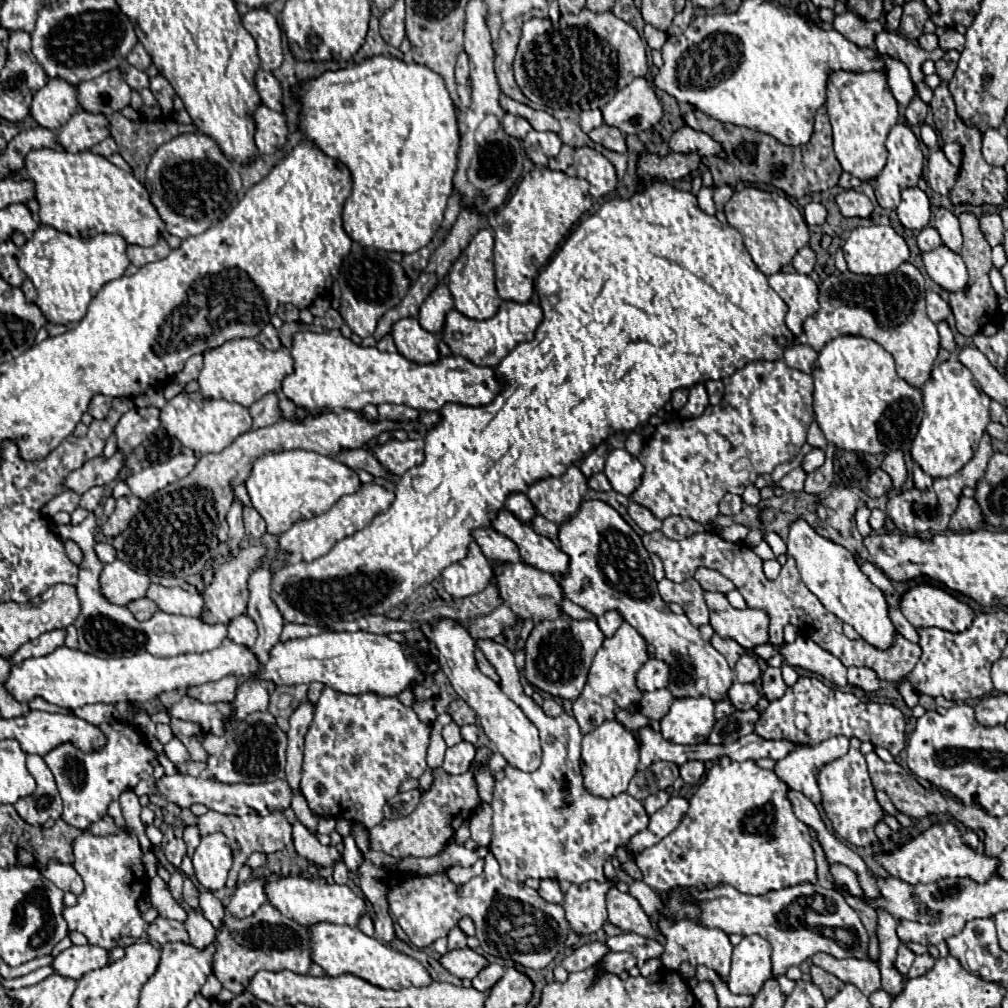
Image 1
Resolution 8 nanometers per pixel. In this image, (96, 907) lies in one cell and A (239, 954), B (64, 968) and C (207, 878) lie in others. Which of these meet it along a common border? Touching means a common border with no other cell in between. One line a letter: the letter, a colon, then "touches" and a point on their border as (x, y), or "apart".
A: apart
B: touches (99, 945)
C: apart

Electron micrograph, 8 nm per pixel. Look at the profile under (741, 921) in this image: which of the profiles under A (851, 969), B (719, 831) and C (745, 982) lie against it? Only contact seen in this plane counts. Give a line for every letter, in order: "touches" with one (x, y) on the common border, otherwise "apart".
A: touches (838, 957)
B: touches (755, 895)
C: touches (769, 943)

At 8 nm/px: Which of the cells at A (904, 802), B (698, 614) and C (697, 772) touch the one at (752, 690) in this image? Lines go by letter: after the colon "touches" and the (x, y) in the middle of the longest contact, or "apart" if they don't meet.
A: apart
B: apart
C: apart

